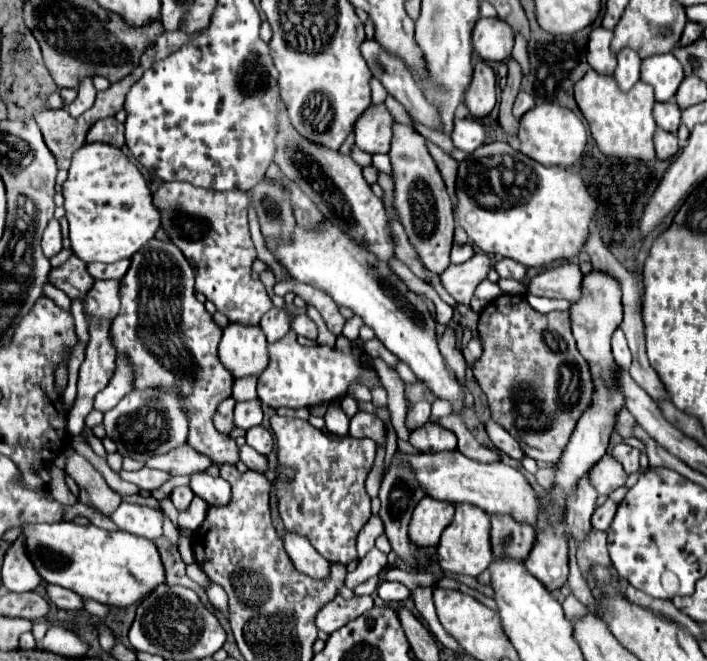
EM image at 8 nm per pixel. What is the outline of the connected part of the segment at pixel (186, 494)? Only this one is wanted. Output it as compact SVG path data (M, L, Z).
M178 486L178 488L174 488L172 494L170 494L170 500L174 502L174 506L176 506L178 510L188 508L188 504L192 502L192 498L194 498L194 492L192 492L188 486Z

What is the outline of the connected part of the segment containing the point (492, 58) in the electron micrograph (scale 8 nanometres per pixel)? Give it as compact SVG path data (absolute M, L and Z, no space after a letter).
M480 18L474 28L474 52L486 62L504 62L514 46L514 30L500 18Z

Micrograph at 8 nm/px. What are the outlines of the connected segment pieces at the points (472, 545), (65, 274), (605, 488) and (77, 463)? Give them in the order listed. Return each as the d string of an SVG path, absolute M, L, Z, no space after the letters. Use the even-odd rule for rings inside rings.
M458 504L452 524L446 528L446 532L442 532L436 558L444 572L454 572L460 576L474 576L474 578L482 574L488 568L490 560L494 558L492 548L490 548L490 516L486 516L486 512L470 504Z
M72 254L66 264L62 264L60 268L52 268L50 284L64 290L72 300L74 298L84 300L86 292L94 284L94 278L86 272L86 264Z
M606 454L606 456L596 464L596 468L592 468L592 472L590 472L588 478L590 478L590 484L596 488L598 494L608 496L608 494L612 494L616 488L624 486L628 474L622 470L622 466L620 466L610 454Z
M74 453L68 456L64 472L80 486L80 500L84 504L98 508L106 516L110 516L110 512L120 504L120 494L112 492L102 474L81 455Z

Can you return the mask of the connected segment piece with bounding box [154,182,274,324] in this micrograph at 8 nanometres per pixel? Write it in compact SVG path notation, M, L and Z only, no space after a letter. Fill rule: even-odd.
M164 182L158 186L154 202L160 208L168 236L196 272L196 290L204 294L206 300L214 302L216 310L226 314L228 320L258 324L274 304L264 284L252 280L252 264L258 254L250 240L248 194L242 190L214 192L186 182Z

